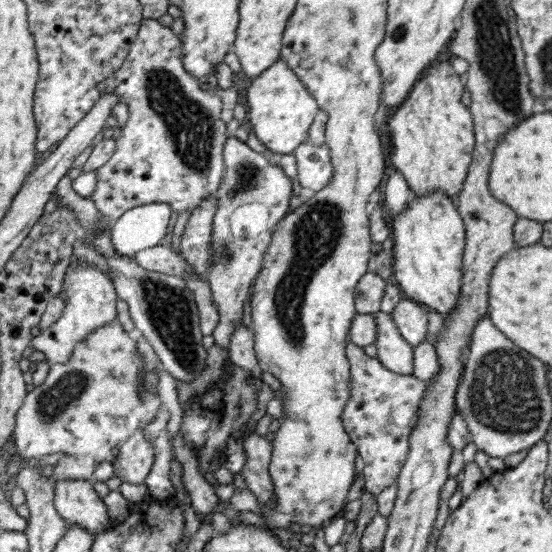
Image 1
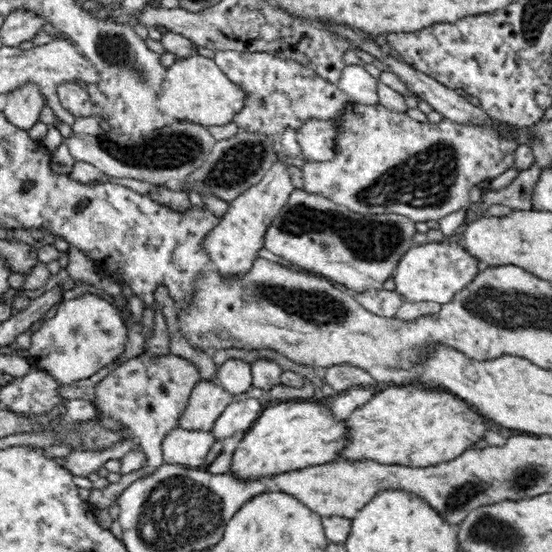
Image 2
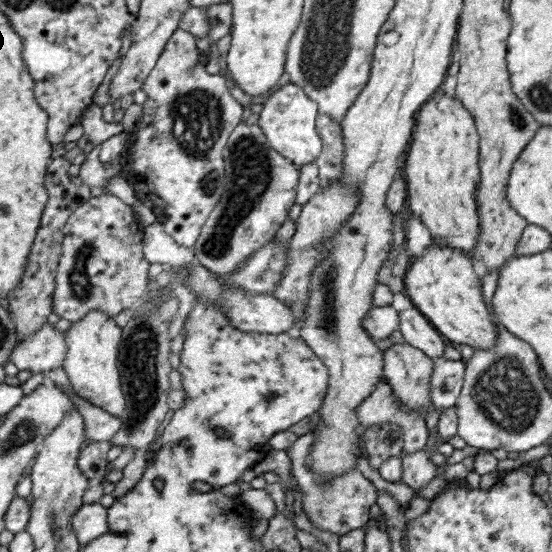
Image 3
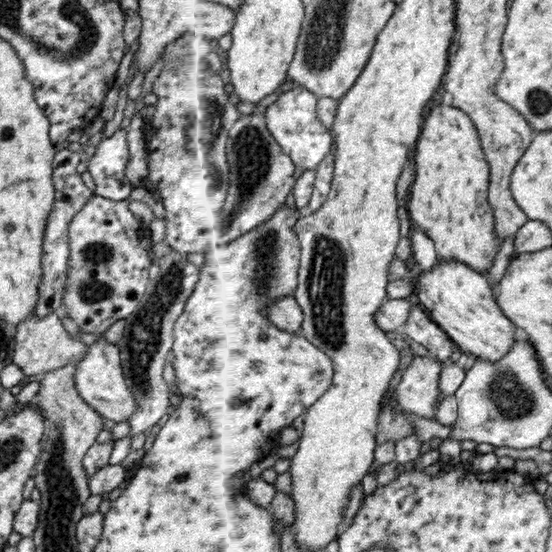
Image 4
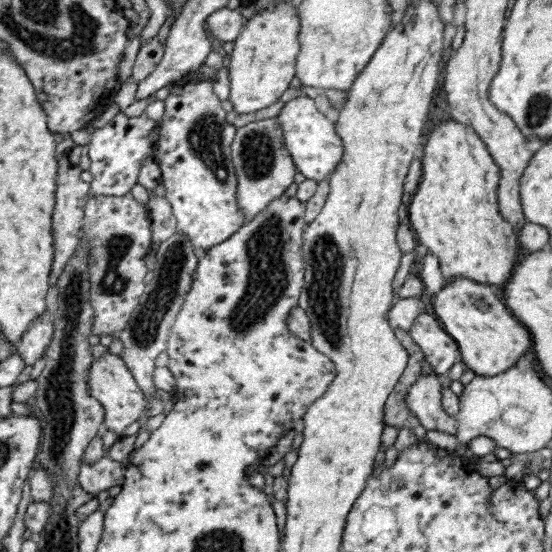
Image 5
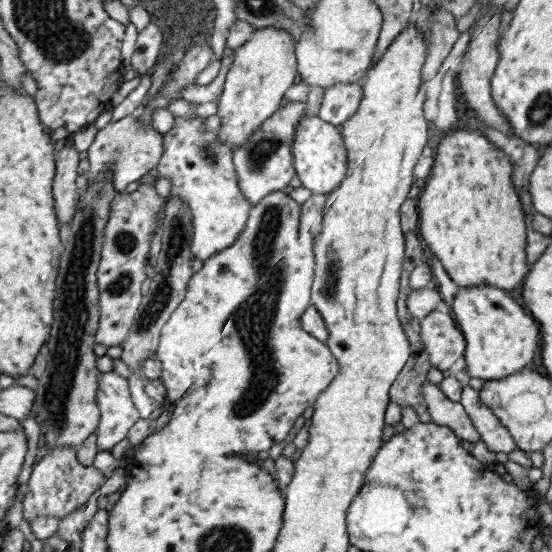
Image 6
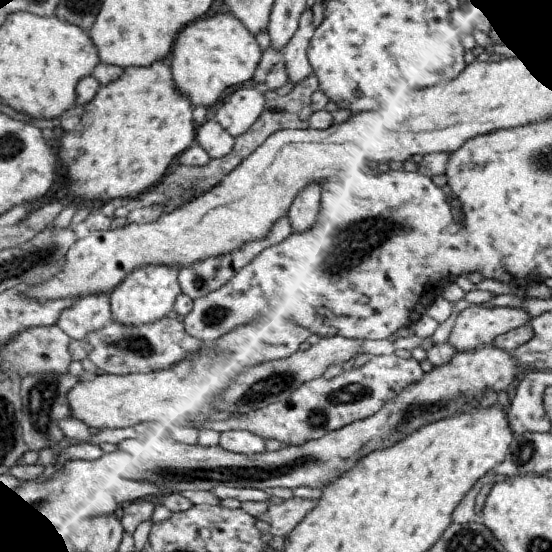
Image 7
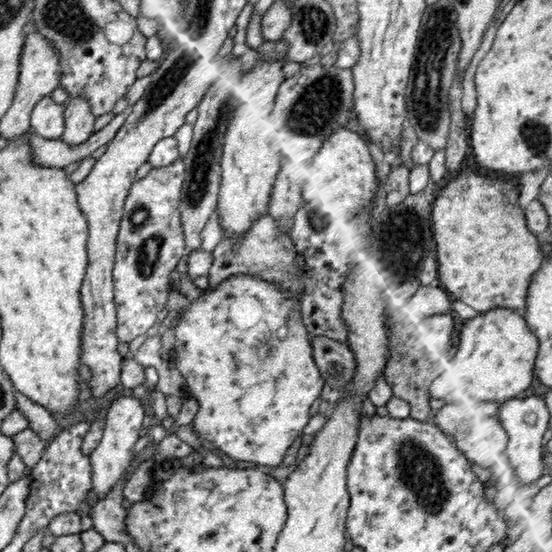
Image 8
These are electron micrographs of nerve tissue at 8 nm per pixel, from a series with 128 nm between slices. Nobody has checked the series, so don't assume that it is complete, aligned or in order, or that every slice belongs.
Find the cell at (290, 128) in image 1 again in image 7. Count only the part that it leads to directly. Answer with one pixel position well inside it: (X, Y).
(147, 294)

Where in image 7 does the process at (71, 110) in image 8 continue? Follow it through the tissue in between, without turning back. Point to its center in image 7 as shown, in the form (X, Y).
(362, 531)

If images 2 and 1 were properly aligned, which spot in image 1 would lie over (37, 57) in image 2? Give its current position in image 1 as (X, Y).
(39, 497)

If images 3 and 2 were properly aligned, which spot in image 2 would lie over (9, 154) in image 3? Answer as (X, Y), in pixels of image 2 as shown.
(376, 0)

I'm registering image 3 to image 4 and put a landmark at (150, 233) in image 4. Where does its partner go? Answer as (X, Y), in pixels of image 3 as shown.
(150, 230)

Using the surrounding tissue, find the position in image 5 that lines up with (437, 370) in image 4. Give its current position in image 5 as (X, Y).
(437, 373)

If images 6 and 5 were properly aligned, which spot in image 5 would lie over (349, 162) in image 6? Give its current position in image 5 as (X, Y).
(354, 156)

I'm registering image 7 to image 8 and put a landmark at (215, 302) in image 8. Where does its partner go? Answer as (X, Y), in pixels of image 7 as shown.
(333, 312)

